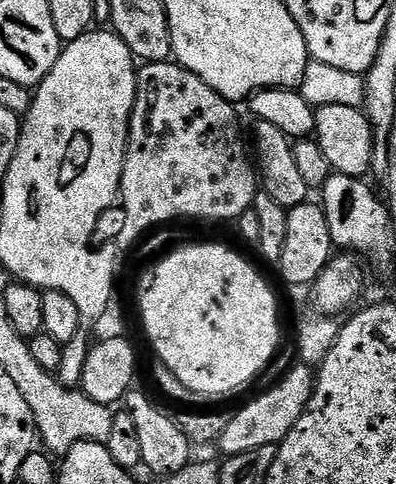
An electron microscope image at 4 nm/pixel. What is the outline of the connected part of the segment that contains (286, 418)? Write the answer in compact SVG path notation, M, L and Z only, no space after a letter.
M296 363L273 389L266 390L261 397L254 398L249 405L242 406L236 414L233 412L229 416L226 431L222 431L218 442L218 448L224 452L223 456L230 458L239 453L254 451L258 447L279 446L285 435L294 427L294 423L298 423L298 419L302 419L308 409L313 388L313 366Z

